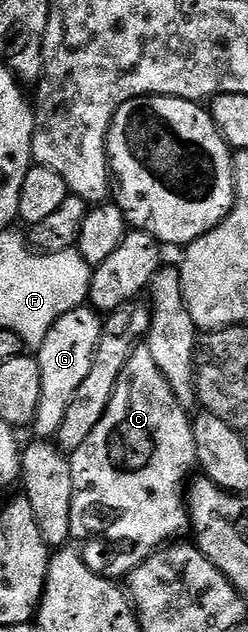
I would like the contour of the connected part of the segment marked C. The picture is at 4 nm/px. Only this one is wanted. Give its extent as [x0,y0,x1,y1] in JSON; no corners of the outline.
[69,347,198,574]

